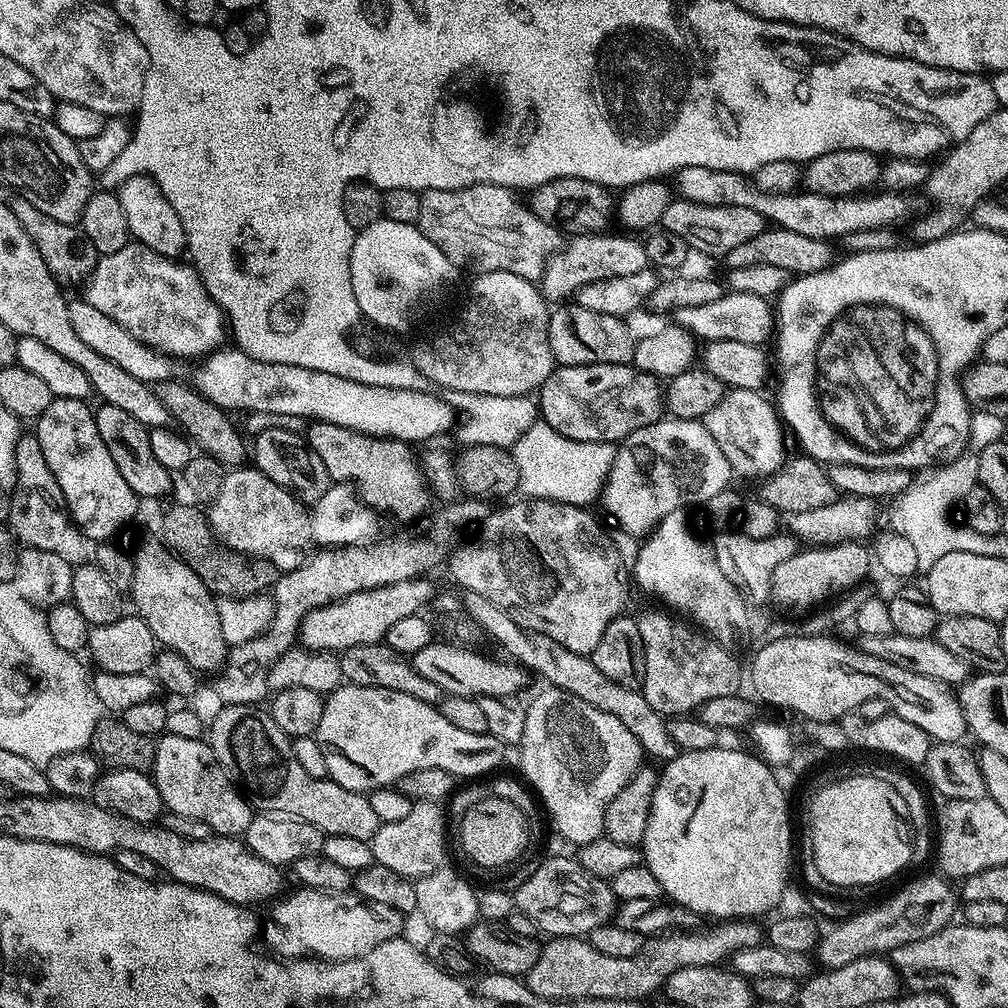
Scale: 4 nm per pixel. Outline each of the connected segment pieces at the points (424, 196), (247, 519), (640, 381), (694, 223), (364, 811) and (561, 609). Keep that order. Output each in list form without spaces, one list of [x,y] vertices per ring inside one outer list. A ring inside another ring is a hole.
[[[475,184],[465,188],[429,188],[420,192],[416,224],[420,232],[442,250],[449,265],[469,268],[479,274],[506,270],[518,278],[539,281],[547,262],[562,244],[559,228],[542,222],[513,189],[497,184]]]
[[[255,466],[231,469],[222,482],[222,490],[218,490],[218,498],[207,505],[206,515],[221,544],[270,562],[281,573],[302,566],[314,554],[309,509],[295,492],[270,482]]]
[[[562,364],[553,367],[550,378],[546,378],[538,390],[538,416],[566,438],[574,438],[578,442],[616,444],[634,434],[634,430],[642,430],[642,426],[650,426],[662,419],[662,384],[657,377],[638,370],[632,364]]]
[[[673,198],[670,206],[666,206],[666,214],[662,214],[659,227],[678,234],[693,253],[724,258],[734,246],[758,238],[765,230],[766,221],[758,210],[750,210],[750,206],[702,206],[698,202]]]
[[[226,704],[219,709],[221,712],[217,714],[213,720],[210,720],[210,727],[206,732],[207,743],[212,745],[212,753],[216,755],[216,761],[223,766],[224,772],[242,789],[247,801],[252,805],[253,809],[262,812],[281,812],[282,814],[290,814],[302,818],[306,822],[310,822],[310,826],[318,826],[318,830],[323,832],[325,836],[333,836],[334,834],[342,834],[347,840],[363,840],[370,842],[374,838],[374,834],[378,834],[381,823],[378,813],[371,808],[367,795],[363,792],[355,792],[354,790],[346,790],[346,786],[338,786],[338,782],[333,780],[323,780],[322,778],[310,778],[310,774],[306,774],[306,770],[302,770],[298,758],[294,758],[294,750],[292,749],[292,740],[282,730],[278,730],[278,726],[274,723],[274,718],[263,707],[254,704]]]
[[[531,498],[521,499],[521,504],[508,504],[505,508],[489,511],[489,514],[479,525],[476,540],[461,543],[459,547],[453,551],[452,555],[446,561],[446,569],[461,584],[464,592],[477,592],[483,598],[488,598],[490,602],[494,602],[503,611],[506,612],[517,623],[518,626],[526,628],[530,631],[538,631],[546,634],[549,638],[554,638],[561,643],[566,650],[572,650],[583,654],[590,654],[594,650],[594,646],[598,646],[598,641],[602,639],[602,634],[606,634],[606,626],[610,626],[610,622],[615,616],[621,615],[625,611],[624,603],[628,600],[628,580],[624,577],[624,569],[626,563],[619,554],[617,543],[611,535],[604,533],[604,528],[588,513],[587,507],[579,504],[563,504],[557,500],[534,500]]]

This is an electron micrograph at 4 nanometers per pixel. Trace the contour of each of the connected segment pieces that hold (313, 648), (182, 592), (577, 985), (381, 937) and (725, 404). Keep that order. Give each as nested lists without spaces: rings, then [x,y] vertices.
[[[428,578],[406,582],[394,582],[390,586],[378,586],[374,590],[362,590],[321,608],[310,610],[300,623],[299,643],[310,652],[345,652],[350,646],[366,646],[384,641],[390,626],[402,618],[410,618],[421,611],[434,595],[434,587]]]
[[[144,540],[134,552],[134,582],[130,589],[130,604],[135,615],[141,616],[150,626],[157,645],[176,651],[197,673],[215,673],[224,663],[230,645],[222,638],[222,626],[218,623],[217,597],[208,587],[168,549],[168,545],[156,540]]]
[[[728,918],[723,922],[716,922],[713,928],[701,927],[699,930],[672,930],[645,939],[642,950],[634,954],[634,958],[610,958],[606,954],[598,954],[594,946],[590,946],[587,939],[578,936],[553,936],[541,947],[538,962],[528,972],[526,983],[538,998],[547,1000],[639,1000],[647,1001],[647,996],[659,993],[663,989],[666,978],[675,974],[677,970],[686,970],[686,966],[717,966],[731,961],[734,954],[747,948],[757,948],[762,943],[762,928],[752,918]]]
[[[306,887],[299,891],[293,896],[285,895],[275,905],[272,916],[281,930],[313,957],[329,962],[353,960],[403,933],[400,931],[404,928],[405,917],[396,908],[382,906],[382,902],[361,900],[348,892],[319,892]]]
[[[741,388],[725,391],[722,402],[704,416],[702,427],[707,436],[718,442],[718,450],[722,450],[724,463],[731,471],[733,468],[738,475],[757,481],[769,475],[768,440],[779,434],[782,424],[773,401],[771,404],[764,394]]]

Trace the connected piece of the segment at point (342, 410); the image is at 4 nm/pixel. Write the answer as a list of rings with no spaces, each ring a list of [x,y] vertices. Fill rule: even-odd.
[[[232,346],[229,347],[229,352],[225,350],[218,350],[212,355],[209,355],[207,359],[203,361],[204,364],[200,368],[200,373],[196,376],[194,381],[195,387],[203,396],[212,400],[218,407],[227,410],[229,413],[237,414],[236,412],[261,412],[264,416],[305,416],[305,421],[311,422],[314,420],[321,420],[322,422],[334,422],[338,426],[346,426],[350,430],[355,432],[361,432],[367,436],[387,436],[393,440],[402,440],[405,442],[413,442],[412,440],[430,440],[426,442],[432,442],[435,436],[440,436],[448,427],[452,424],[452,408],[444,400],[439,400],[436,396],[431,396],[428,392],[420,392],[416,388],[387,388],[386,386],[370,386],[369,384],[363,384],[362,382],[354,382],[350,378],[338,378],[338,374],[326,374],[322,370],[306,370],[306,366],[290,366],[289,364],[283,364],[282,362],[262,362],[261,360],[255,360],[240,351],[239,348]]]

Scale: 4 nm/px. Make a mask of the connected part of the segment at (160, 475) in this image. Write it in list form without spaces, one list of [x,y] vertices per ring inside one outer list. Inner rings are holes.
[[[101,403],[99,407],[94,412],[98,435],[102,442],[106,442],[106,450],[110,450],[110,458],[114,458],[114,466],[118,466],[118,474],[122,474],[126,486],[130,486],[138,498],[144,499],[145,496],[148,500],[156,500],[166,495],[172,488],[172,480],[174,484],[174,476],[162,466],[162,462],[158,462],[158,458],[154,458],[149,428],[118,406]]]

